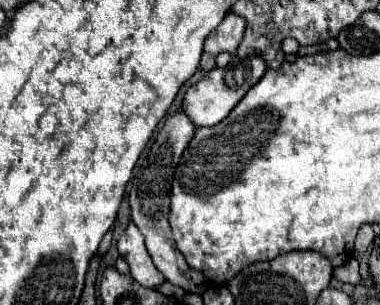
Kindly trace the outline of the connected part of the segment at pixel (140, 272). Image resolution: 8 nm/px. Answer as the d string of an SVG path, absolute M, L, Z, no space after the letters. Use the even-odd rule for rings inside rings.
M133 221L127 225L125 233L121 235L121 239L117 243L117 251L119 251L119 257L123 257L129 263L131 277L137 283L155 289L157 285L161 285L165 281L163 273L153 265L153 261L145 249L143 235L139 233L139 229L135 227Z

